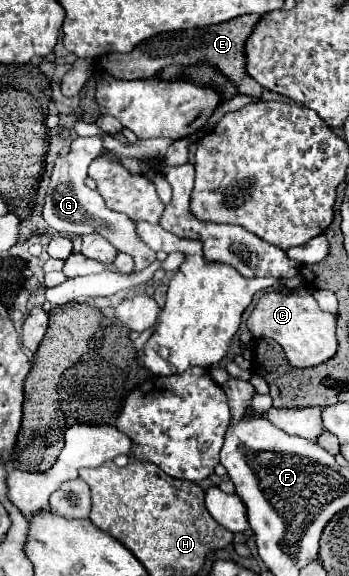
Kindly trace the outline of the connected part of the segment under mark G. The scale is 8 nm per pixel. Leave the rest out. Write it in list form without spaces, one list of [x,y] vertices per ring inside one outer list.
[[[87,136],[87,138],[75,138],[71,142],[71,152],[65,156],[59,156],[51,174],[51,182],[49,182],[49,190],[47,190],[47,198],[43,204],[43,218],[45,222],[61,232],[61,234],[73,234],[73,236],[85,236],[91,232],[99,232],[101,236],[105,236],[117,250],[127,252],[135,258],[135,268],[143,270],[149,264],[155,262],[155,251],[149,246],[145,246],[137,234],[135,234],[135,224],[133,220],[127,218],[127,214],[109,210],[101,198],[101,194],[97,190],[91,190],[85,186],[85,178],[87,178],[87,168],[89,162],[95,160],[103,150],[103,140],[101,136]]]

